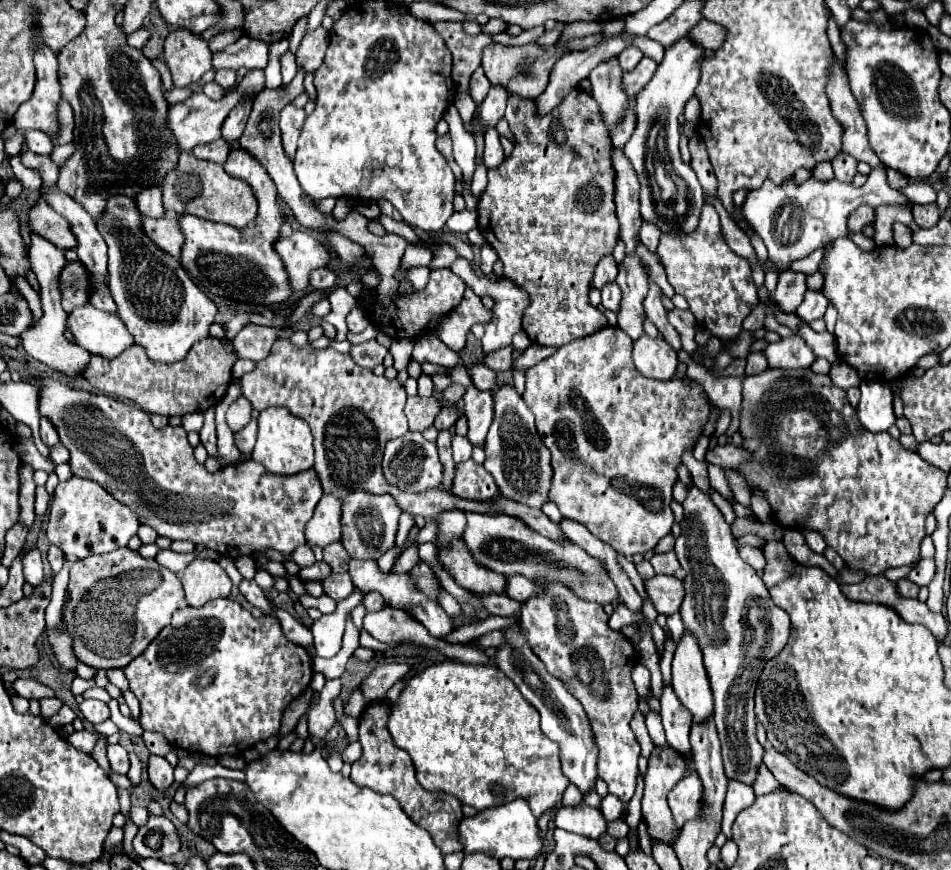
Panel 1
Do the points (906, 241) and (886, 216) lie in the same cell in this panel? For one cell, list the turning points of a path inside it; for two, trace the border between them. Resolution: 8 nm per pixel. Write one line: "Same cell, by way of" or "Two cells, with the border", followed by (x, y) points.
Two cells, with the border (894, 244), (893, 224), (903, 223), (903, 225), (909, 226)

